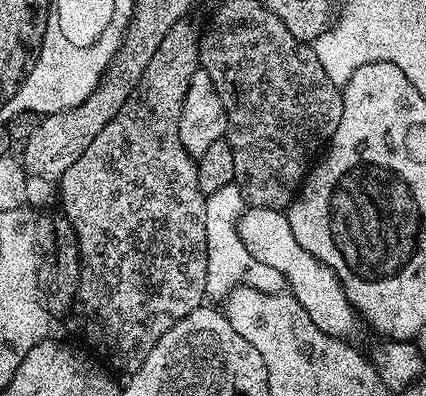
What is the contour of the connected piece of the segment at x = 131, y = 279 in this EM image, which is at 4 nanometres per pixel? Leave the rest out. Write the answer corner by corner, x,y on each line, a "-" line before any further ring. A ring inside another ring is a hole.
189,16
181,18
171,27
171,32
167,32
167,36
163,36
155,56
151,56
147,69
144,70
143,76
139,80
135,92
131,92
131,96
127,96
127,104
123,104
123,108
119,108
119,112
115,112
111,124
107,124
107,128
103,128
103,132
99,132
99,136
95,136
95,140
91,140
90,146
87,147
87,152
83,152
83,156
79,156
79,160
75,160
75,164
71,164
71,168
67,168
67,172
63,172
59,179
60,213
69,222
70,228
74,230
74,234
78,238
81,263
85,265
84,281
81,284
83,305
77,307
81,324
85,326
85,334
87,334
89,341
96,346
101,346
101,348
115,348
113,350
115,356
121,362
127,362
127,364
141,365
151,352
151,348
155,348
155,344
159,344
159,340
163,335
172,326
179,324
179,320
183,320
191,312
198,310
207,298
205,293
208,216
207,204
205,203
206,194
199,188
199,176
197,175
197,164
194,155
189,154
179,140
179,112
183,108
183,100
187,96
187,88
191,88
191,76
195,76
195,72
201,64
203,26
200,26
197,22
192,22
191,19
192,17
-
97,320
101,324
99,330
103,330
99,334
107,334
103,326
111,324
111,328
109,328
111,336
95,336
97,334
95,332

